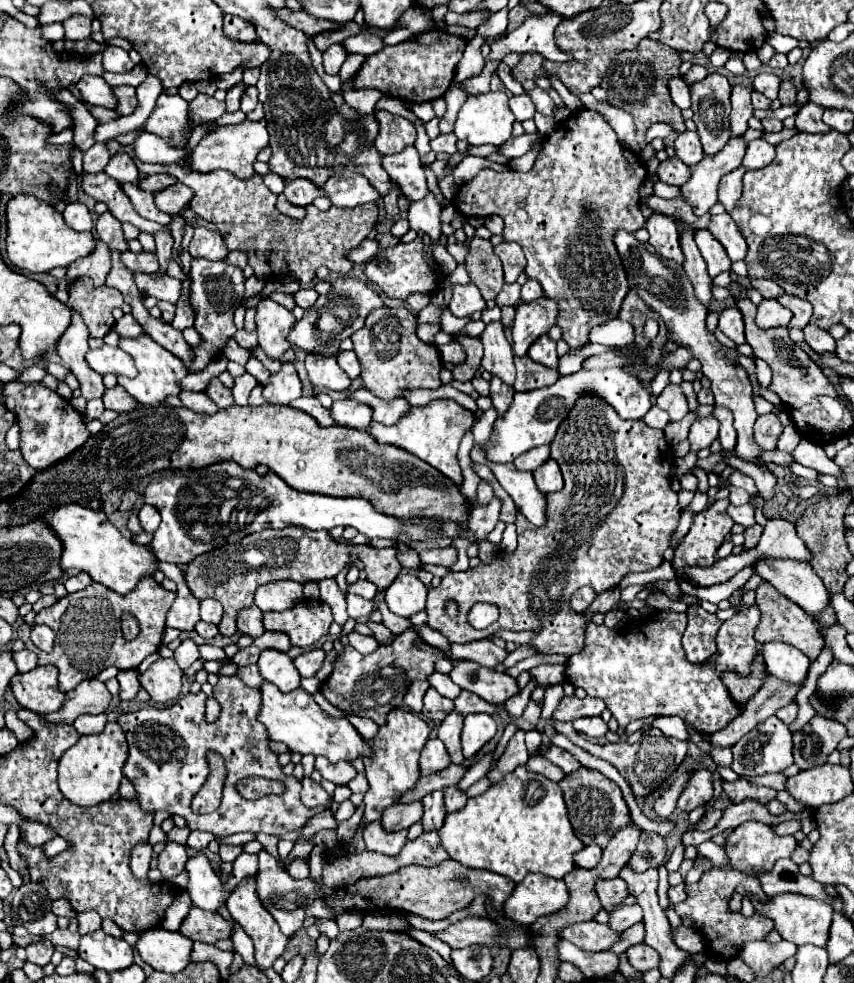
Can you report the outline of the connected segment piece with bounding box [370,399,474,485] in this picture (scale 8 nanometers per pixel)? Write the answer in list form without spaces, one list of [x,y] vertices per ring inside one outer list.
[[[440,399],[440,401],[432,401],[426,407],[412,407],[412,415],[400,419],[400,423],[396,423],[392,427],[372,423],[370,435],[378,443],[396,445],[404,451],[410,451],[412,455],[416,455],[418,459],[426,461],[428,465],[438,469],[442,475],[446,475],[454,485],[462,485],[464,477],[462,477],[462,469],[456,459],[456,453],[458,453],[458,445],[460,445],[462,437],[470,431],[472,425],[474,425],[472,411],[464,409],[462,405],[458,405],[452,399]]]

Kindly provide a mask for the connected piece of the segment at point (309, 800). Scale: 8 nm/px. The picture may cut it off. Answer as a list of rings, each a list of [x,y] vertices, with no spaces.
[[[308,777],[302,779],[302,803],[306,807],[328,807],[330,801],[332,801],[332,795],[328,795],[322,789],[322,785],[314,783]]]

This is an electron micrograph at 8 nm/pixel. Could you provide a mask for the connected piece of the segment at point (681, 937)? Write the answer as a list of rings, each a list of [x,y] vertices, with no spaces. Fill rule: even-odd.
[[[682,927],[678,929],[678,933],[674,931],[676,937],[676,945],[688,953],[698,953],[704,949],[704,943],[700,943],[700,935],[696,935],[696,931],[692,931],[690,927]]]

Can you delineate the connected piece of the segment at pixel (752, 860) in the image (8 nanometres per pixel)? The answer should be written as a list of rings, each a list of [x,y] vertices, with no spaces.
[[[748,821],[748,823],[742,823],[736,829],[732,829],[730,835],[726,837],[726,841],[722,843],[722,849],[726,851],[726,857],[728,857],[728,863],[722,869],[736,869],[750,877],[760,877],[762,873],[770,871],[778,859],[790,857],[792,851],[796,849],[796,845],[798,843],[794,841],[794,837],[778,837],[778,835],[774,835],[770,825],[764,825],[758,821]]]

